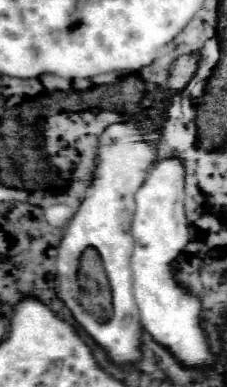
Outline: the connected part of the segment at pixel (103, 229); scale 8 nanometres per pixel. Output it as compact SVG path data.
M144 117L140 121L118 121L108 125L98 143L96 155L96 171L90 185L90 195L80 203L78 211L70 219L66 233L58 247L58 273L64 277L74 277L74 263L78 263L78 251L86 247L86 243L94 243L94 247L102 247L102 255L106 255L106 271L110 271L110 283L114 283L114 315L110 323L98 323L90 319L84 311L80 313L78 301L72 295L66 295L66 303L74 311L76 321L100 343L108 357L114 363L134 363L140 359L140 343L142 343L142 325L138 319L138 303L134 295L134 271L132 271L132 255L134 255L134 237L132 237L132 217L134 217L134 191L144 183L150 173L152 163L158 157L160 143L160 125L156 119Z

